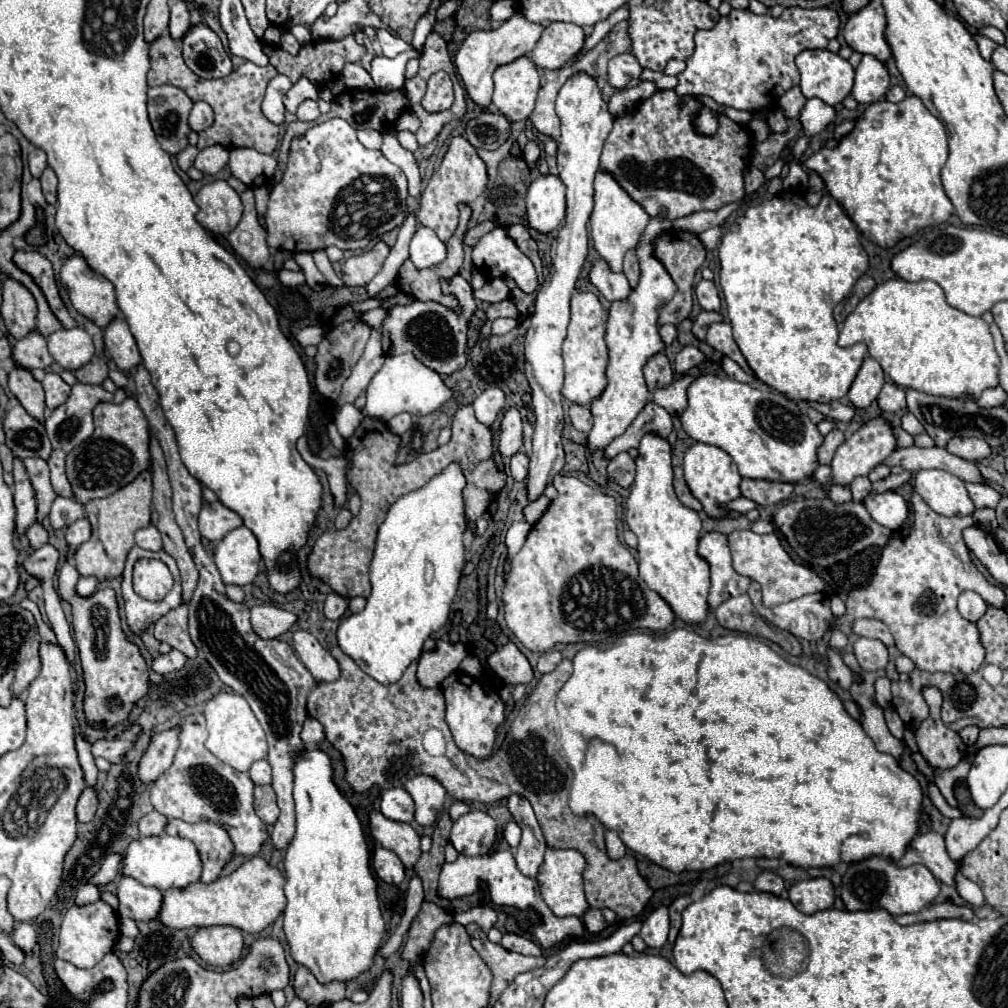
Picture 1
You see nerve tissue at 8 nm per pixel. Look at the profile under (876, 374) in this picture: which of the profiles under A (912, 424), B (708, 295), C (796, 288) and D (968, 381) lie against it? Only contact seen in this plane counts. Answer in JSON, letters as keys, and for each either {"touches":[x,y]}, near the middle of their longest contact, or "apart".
{"A":"apart","B":"apart","C":{"touches":[855,377]},"D":{"touches":[879,365]}}

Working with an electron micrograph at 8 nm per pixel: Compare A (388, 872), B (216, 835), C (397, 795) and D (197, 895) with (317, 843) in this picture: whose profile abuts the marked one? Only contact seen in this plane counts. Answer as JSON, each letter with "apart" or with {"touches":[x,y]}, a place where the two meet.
{"A":{"touches":[370,863]},"B":"apart","C":"apart","D":{"touches":[283,889]}}

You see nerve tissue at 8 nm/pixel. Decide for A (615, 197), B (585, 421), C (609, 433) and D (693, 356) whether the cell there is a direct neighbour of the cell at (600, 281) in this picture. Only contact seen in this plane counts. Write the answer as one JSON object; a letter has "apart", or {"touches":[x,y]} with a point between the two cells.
{"A":{"touches":[610,266]},"B":"apart","C":{"touches":[623,298]},"D":"apart"}

